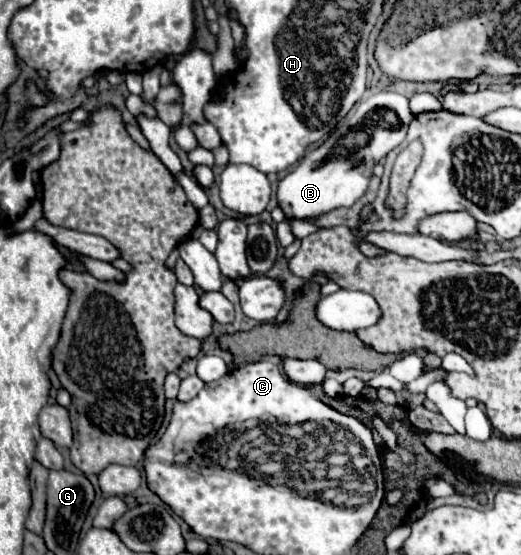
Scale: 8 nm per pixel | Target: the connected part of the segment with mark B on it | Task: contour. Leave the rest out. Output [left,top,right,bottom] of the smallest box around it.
[277,91,413,221]

